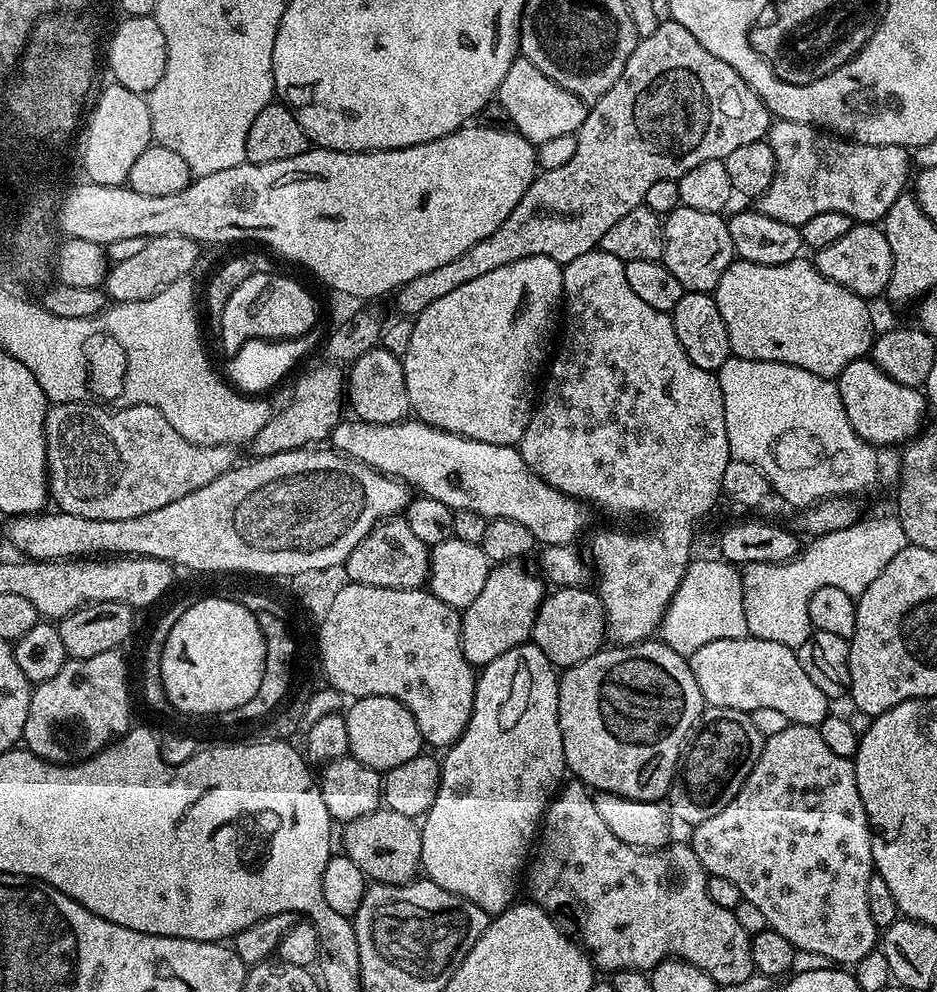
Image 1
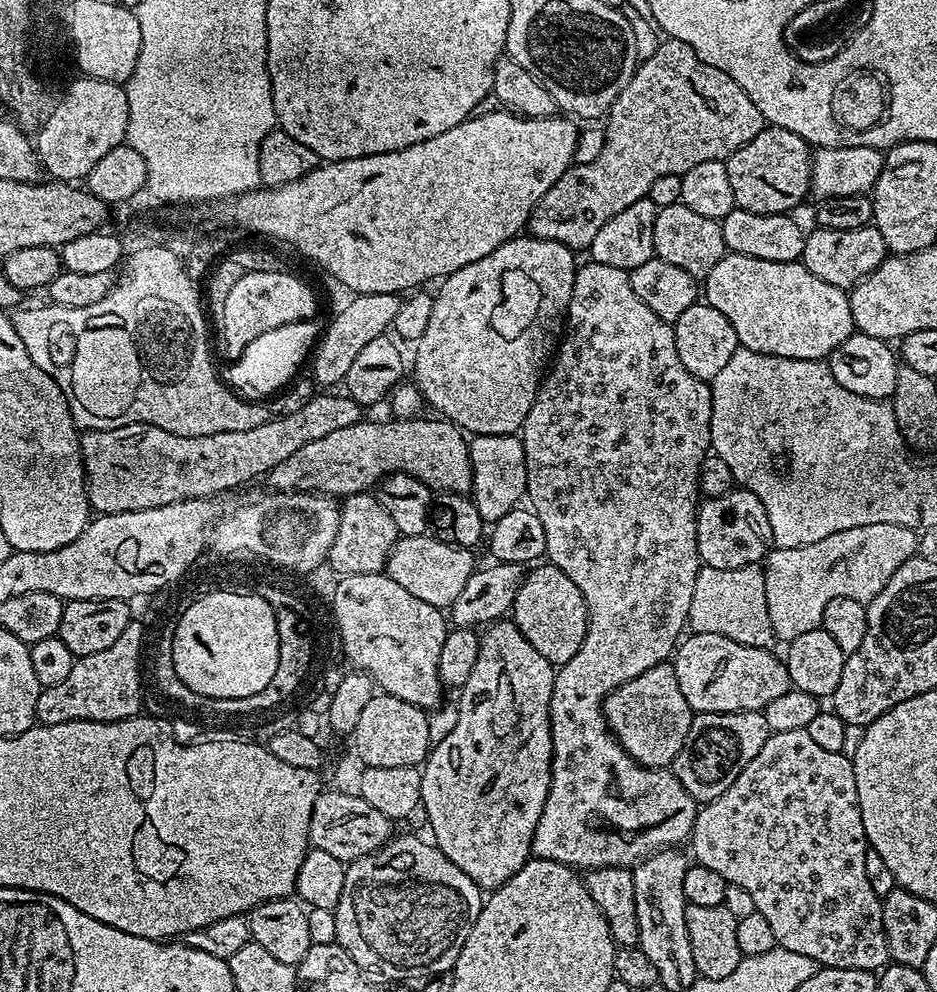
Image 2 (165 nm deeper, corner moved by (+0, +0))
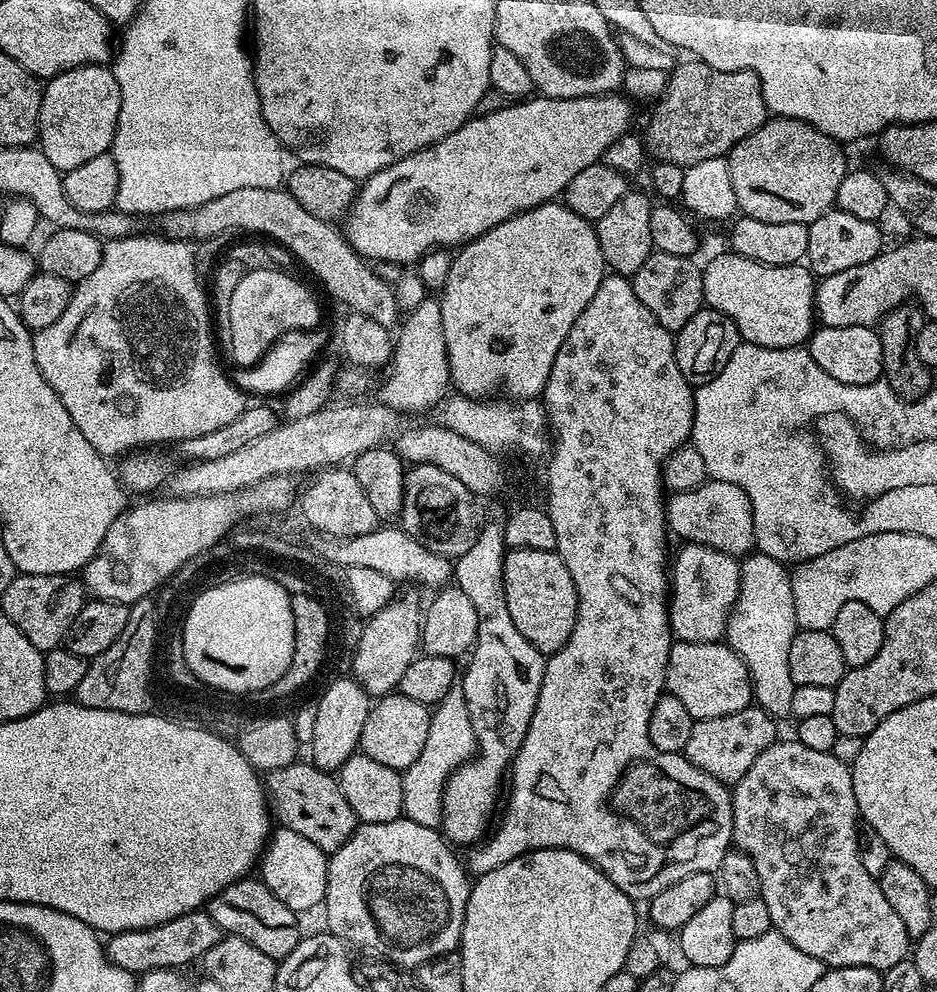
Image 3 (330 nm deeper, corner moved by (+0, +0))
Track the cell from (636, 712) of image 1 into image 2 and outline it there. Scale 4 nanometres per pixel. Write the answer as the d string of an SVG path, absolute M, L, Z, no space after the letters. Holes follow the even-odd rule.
M668 662L654 666L646 670L646 674L638 674L638 678L618 686L605 700L604 710L608 717L608 727L612 729L617 742L626 750L626 754L630 754L630 758L637 760L643 768L668 768L675 762L686 742L686 734L690 730L694 715L692 707L688 705L686 697L678 687L678 674Z

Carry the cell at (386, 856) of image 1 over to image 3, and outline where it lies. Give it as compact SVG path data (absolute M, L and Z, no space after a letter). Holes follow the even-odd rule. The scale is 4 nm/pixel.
M315 763L287 764L267 773L266 795L275 819L276 816L280 819L279 827L302 834L302 838L314 842L326 853L337 852L356 833L358 821L354 810L350 810L350 802L346 802L346 794L342 794L339 779L317 768Z

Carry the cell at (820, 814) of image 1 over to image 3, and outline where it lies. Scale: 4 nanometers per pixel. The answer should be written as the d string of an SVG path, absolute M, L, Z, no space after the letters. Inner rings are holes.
M795 738L777 739L758 758L754 758L754 766L742 774L742 778L731 789L732 793L732 843L741 852L745 852L754 862L758 870L760 883L760 899L766 902L766 910L770 910L770 922L773 929L781 932L787 940L802 954L810 954L810 958L818 958L828 968L872 968L883 973L890 966L898 966L898 962L909 959L910 937L906 934L906 926L902 926L902 918L894 914L894 906L886 902L886 894L882 894L879 879L871 876L858 859L858 838L856 829L861 819L858 802L854 798L854 782L849 765L843 764L831 752L810 750L810 746L802 746Z

